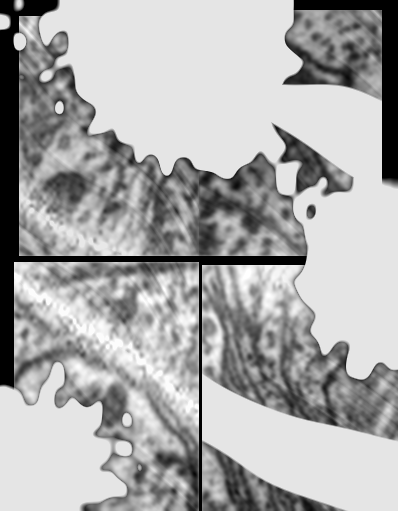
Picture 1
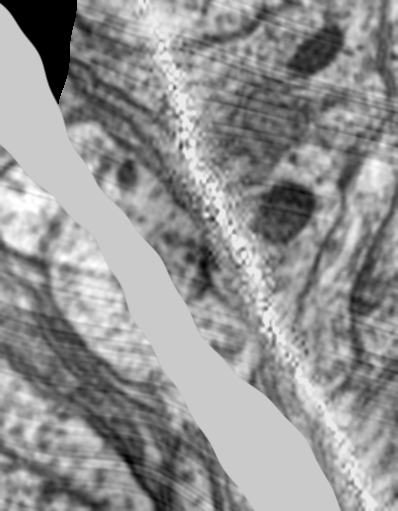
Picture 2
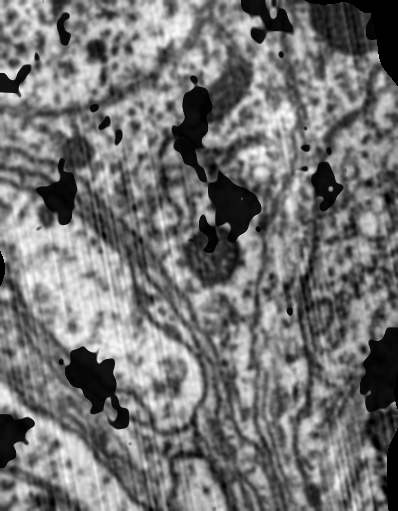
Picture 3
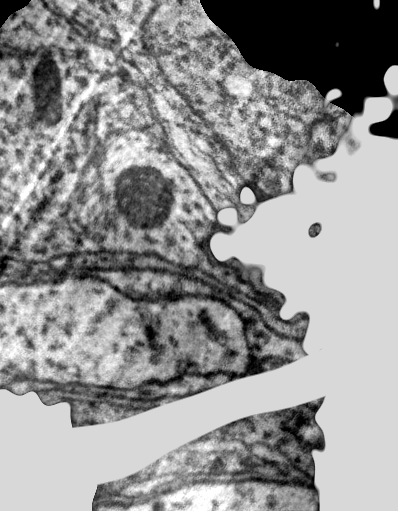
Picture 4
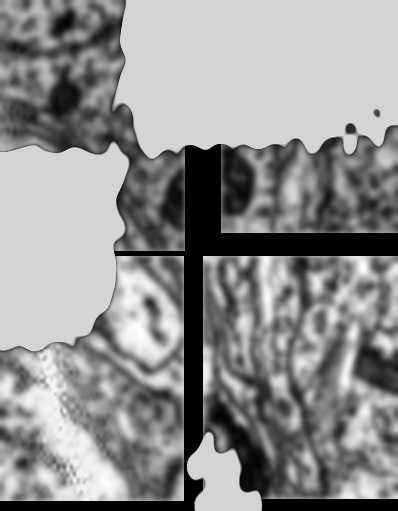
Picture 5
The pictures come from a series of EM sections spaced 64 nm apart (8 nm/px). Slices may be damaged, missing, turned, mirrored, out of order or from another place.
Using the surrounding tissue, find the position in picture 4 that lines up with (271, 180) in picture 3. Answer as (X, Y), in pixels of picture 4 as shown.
(135, 108)

